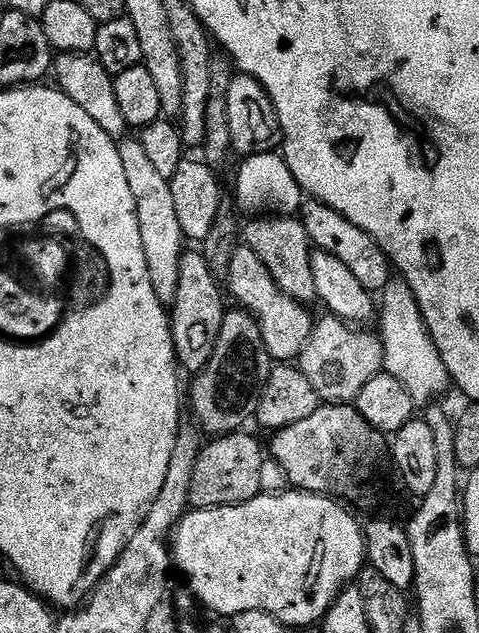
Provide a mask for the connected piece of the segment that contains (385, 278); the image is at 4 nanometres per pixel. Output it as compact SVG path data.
M307 199L303 202L301 220L312 246L318 252L328 253L341 259L341 263L345 263L345 267L353 271L353 276L361 283L361 287L372 291L382 291L392 281L393 266L391 260L385 255L385 251L368 233L361 231L361 227L349 223L345 215L333 211L333 207L325 203Z

